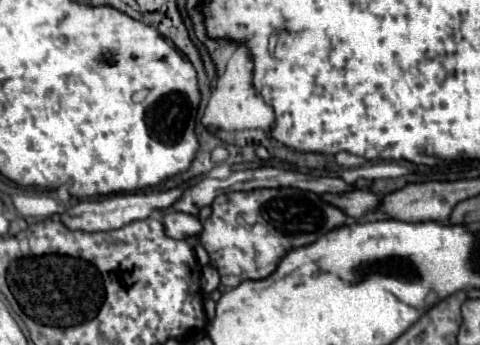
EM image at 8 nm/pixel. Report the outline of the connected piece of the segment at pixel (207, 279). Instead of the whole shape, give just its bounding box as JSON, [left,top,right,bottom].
[202,265,220,293]

